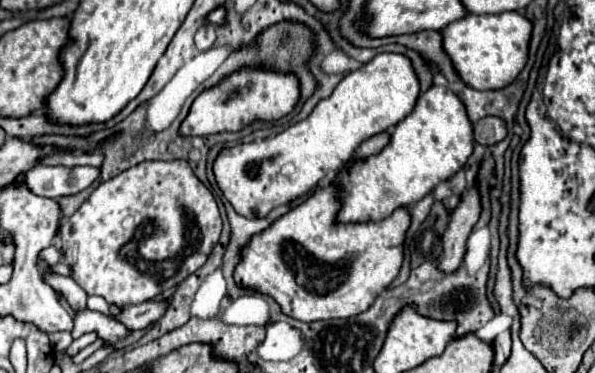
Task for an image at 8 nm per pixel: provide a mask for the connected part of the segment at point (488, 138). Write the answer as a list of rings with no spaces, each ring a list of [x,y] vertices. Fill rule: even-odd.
[[[484,118],[474,124],[474,130],[478,130],[478,138],[482,138],[486,144],[494,144],[506,138],[506,122],[500,118]]]

